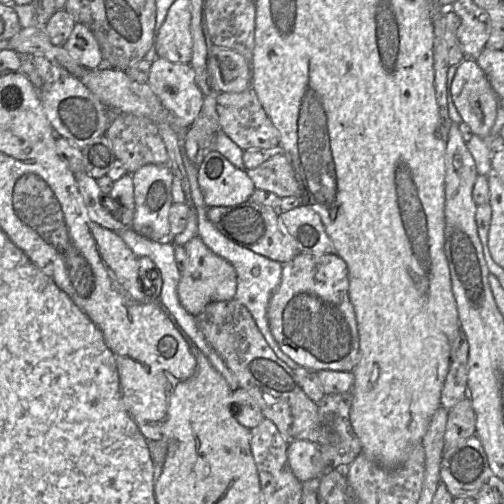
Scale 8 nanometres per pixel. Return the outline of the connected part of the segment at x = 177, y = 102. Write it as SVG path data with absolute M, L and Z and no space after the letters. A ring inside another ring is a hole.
M157 57L150 67L148 82L164 106L177 118L177 126L189 128L204 103L191 64L173 63Z

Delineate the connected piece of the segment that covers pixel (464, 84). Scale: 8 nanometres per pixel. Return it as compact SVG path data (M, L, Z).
M464 58L451 84L453 103L472 134L487 137L495 122L498 98L476 60Z

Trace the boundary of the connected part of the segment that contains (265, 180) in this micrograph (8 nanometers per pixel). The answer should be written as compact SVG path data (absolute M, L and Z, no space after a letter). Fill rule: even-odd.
M281 152L254 169L247 170L256 189L270 191L283 197L301 198L302 191L295 177L291 161Z

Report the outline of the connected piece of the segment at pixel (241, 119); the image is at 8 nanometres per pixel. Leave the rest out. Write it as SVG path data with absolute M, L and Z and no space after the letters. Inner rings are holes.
M253 87L240 93L219 93L217 112L220 129L242 150L270 149L279 146L280 132L267 115Z

